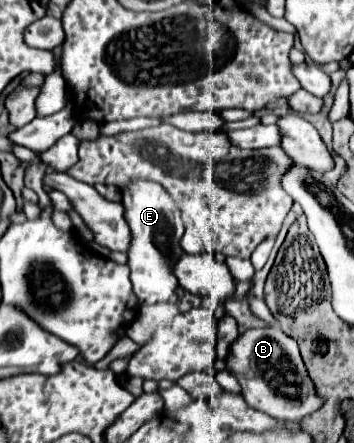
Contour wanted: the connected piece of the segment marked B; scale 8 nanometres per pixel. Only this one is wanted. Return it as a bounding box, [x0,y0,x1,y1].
[225,326,321,420]

